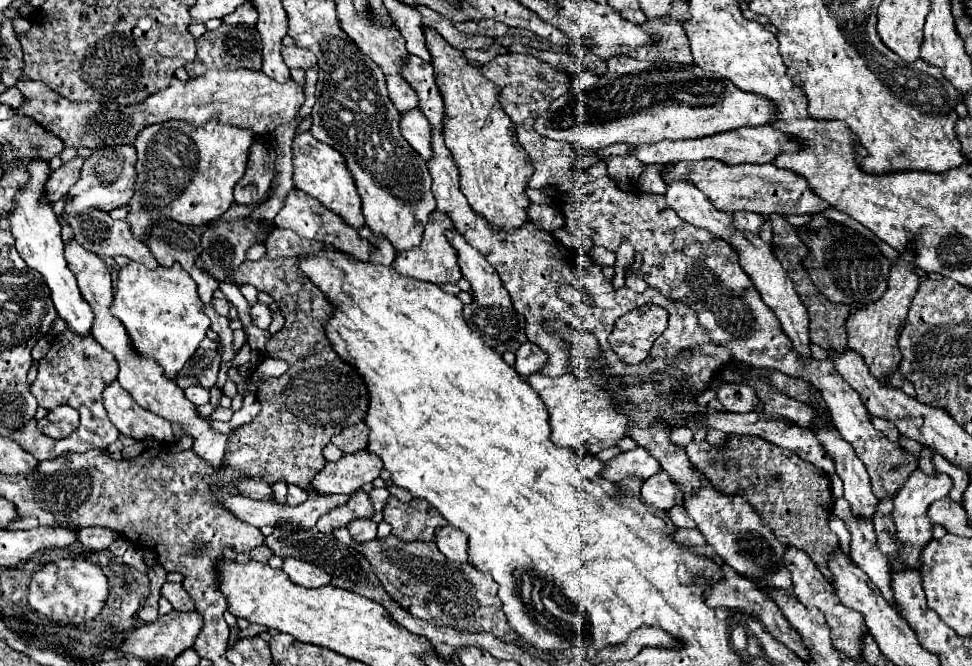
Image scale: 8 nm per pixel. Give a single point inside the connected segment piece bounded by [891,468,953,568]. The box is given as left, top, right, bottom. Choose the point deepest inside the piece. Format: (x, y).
(911, 502)

